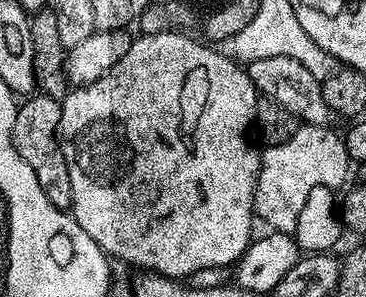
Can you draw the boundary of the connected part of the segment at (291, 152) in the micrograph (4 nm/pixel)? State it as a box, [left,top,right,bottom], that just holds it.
[252,124,350,233]

